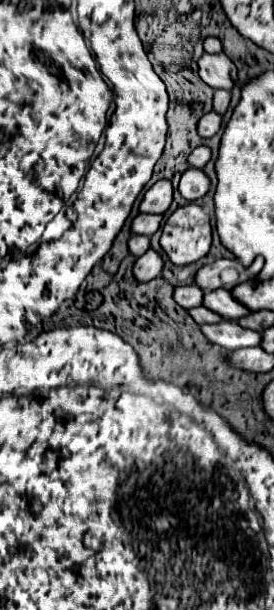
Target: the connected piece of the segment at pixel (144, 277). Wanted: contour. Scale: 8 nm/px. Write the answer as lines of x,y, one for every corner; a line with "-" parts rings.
149,249
145,255
141,255
135,265
133,265
133,275
145,283
145,281
151,281
155,277
161,275
161,269
163,269
163,259
159,253
155,253
153,249

